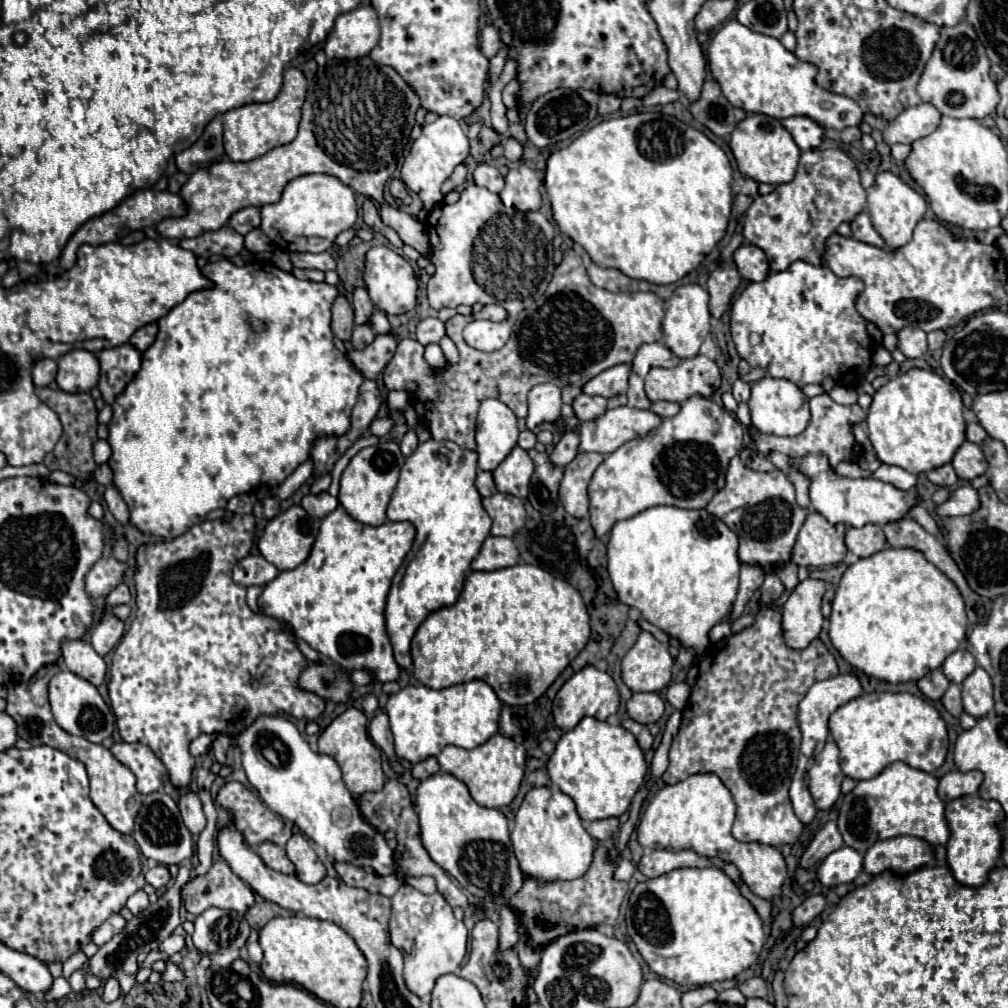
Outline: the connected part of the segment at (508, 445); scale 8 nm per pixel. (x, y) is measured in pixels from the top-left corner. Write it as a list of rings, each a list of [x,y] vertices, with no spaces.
[[[495,398],[483,400],[477,414],[477,454],[481,470],[495,470],[519,438],[515,414]]]

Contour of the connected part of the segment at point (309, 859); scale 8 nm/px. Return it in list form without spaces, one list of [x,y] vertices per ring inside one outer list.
[[[293,834],[285,846],[289,860],[295,864],[295,874],[305,884],[317,884],[325,878],[325,866],[317,858],[309,840],[303,834]]]

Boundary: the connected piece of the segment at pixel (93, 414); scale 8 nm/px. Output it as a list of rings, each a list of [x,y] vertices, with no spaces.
[[[37,388],[37,396],[59,414],[59,420],[63,424],[63,436],[55,444],[53,452],[49,452],[43,460],[43,464],[49,470],[63,470],[67,474],[73,474],[75,478],[85,478],[95,470],[93,462],[93,442],[97,442],[97,410],[95,402],[89,392],[69,394],[63,390],[51,390],[51,388]]]

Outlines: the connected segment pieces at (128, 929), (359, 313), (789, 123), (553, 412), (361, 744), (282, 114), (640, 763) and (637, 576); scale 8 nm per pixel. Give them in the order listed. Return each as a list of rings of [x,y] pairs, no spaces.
[[[181,864],[179,866],[179,874],[177,874],[177,878],[175,878],[175,882],[169,886],[169,890],[165,890],[163,892],[163,896],[155,902],[155,904],[151,904],[147,910],[143,910],[139,916],[135,916],[133,920],[129,920],[127,922],[127,926],[125,926],[125,930],[119,934],[119,936],[115,936],[113,940],[109,940],[107,944],[103,944],[101,948],[99,948],[99,952],[95,954],[95,956],[91,956],[89,958],[89,962],[87,962],[87,966],[83,968],[83,972],[85,974],[89,974],[89,976],[97,976],[99,980],[109,980],[109,978],[117,978],[119,980],[119,984],[121,984],[121,990],[123,990],[123,994],[127,994],[129,990],[131,990],[131,986],[135,984],[135,974],[137,974],[137,954],[139,952],[151,952],[151,950],[155,950],[167,936],[171,936],[173,934],[173,930],[181,924],[181,918],[179,918],[179,908],[181,908],[181,894],[179,894],[179,890],[181,890],[181,886],[189,880],[189,876],[191,876],[191,866],[189,864]]]
[[[355,288],[353,290],[353,308],[355,308],[355,324],[365,324],[375,310],[369,294],[365,288]]]
[[[805,116],[783,118],[781,124],[793,136],[793,140],[797,142],[801,150],[817,148],[821,144],[821,138],[825,136],[825,130],[819,124],[815,124],[811,118],[805,118]]]
[[[537,384],[529,392],[527,428],[535,430],[541,424],[553,424],[561,416],[561,390],[555,384]]]
[[[347,708],[341,716],[337,716],[319,736],[319,752],[331,756],[341,772],[343,780],[353,796],[361,796],[365,792],[379,792],[385,784],[385,774],[381,768],[381,750],[367,736],[367,718],[357,708]]]
[[[289,66],[285,68],[283,88],[271,102],[253,102],[241,108],[233,108],[223,114],[223,138],[225,138],[225,152],[233,162],[247,162],[253,158],[263,156],[275,146],[289,144],[297,136],[299,120],[301,120],[301,106],[307,94],[307,78],[301,70]]]
[[[583,718],[573,730],[569,730],[561,736],[561,740],[555,746],[553,756],[547,762],[547,770],[549,770],[551,782],[557,784],[563,794],[573,798],[581,820],[593,822],[593,820],[603,820],[603,818],[611,818],[611,816],[621,816],[623,812],[627,812],[635,792],[643,784],[647,764],[645,764],[643,750],[639,748],[635,736],[631,732],[627,732],[623,726],[611,726],[611,724],[595,720],[595,718]]]
[[[653,506],[633,518],[619,520],[607,544],[607,570],[619,600],[633,606],[653,626],[661,628],[681,644],[703,655],[707,644],[707,632],[729,616],[739,588],[739,558],[737,536],[715,516],[705,510],[683,510],[675,506]]]

